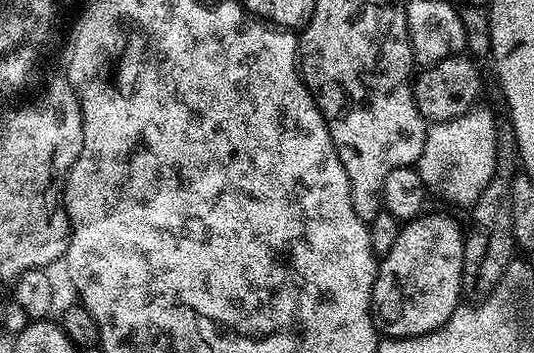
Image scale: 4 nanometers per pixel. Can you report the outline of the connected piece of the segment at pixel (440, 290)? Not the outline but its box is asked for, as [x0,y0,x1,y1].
[371,216,464,337]

